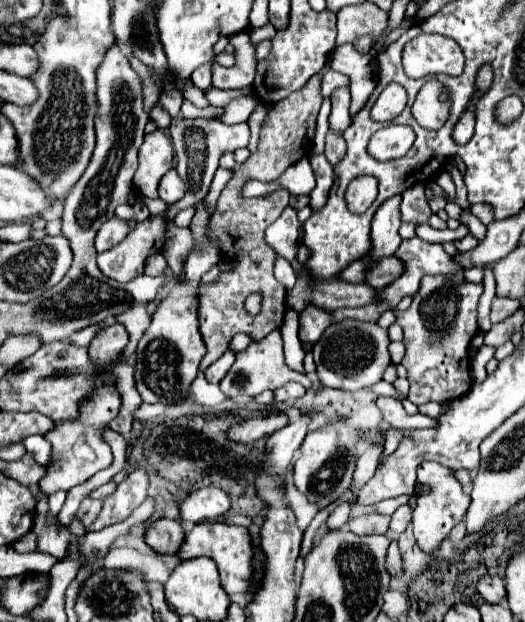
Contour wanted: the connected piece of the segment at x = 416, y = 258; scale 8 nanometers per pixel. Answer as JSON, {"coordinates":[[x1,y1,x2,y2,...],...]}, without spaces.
{"coordinates":[[417,236,411,238,411,240,403,240,401,246,399,246,399,252,395,252,395,256,405,262,405,272,387,288,377,290,377,302,371,304,369,308,363,308,363,320,367,320,367,322,377,322,379,314,387,310,393,310,395,306,398,306,399,300,403,296,413,296,419,288,421,276,425,276,425,274,451,274,451,272,461,270,457,264,451,262,449,254,445,254,441,244,431,244,431,242,425,242]]}

